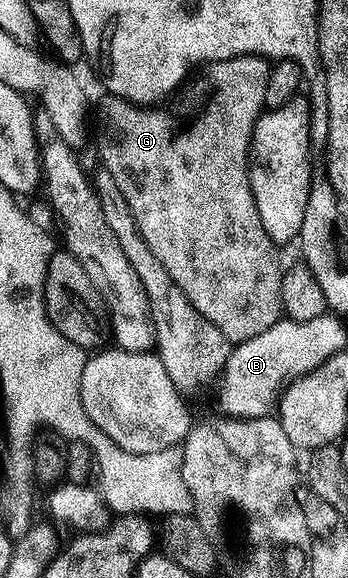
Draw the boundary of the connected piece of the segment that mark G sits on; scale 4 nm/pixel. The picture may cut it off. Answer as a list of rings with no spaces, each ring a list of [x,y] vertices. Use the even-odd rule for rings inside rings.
[[[239,55],[233,59],[223,59],[220,63],[211,64],[208,75],[208,80],[204,83],[204,91],[196,91],[192,95],[192,100],[189,101],[188,107],[192,111],[196,111],[187,119],[184,115],[175,115],[172,111],[163,111],[163,106],[160,105],[141,105],[138,103],[131,103],[130,101],[118,97],[117,95],[105,94],[104,100],[100,104],[95,104],[94,113],[96,109],[96,147],[100,150],[100,164],[103,170],[110,173],[110,177],[114,177],[114,185],[118,185],[118,190],[121,191],[122,197],[126,197],[126,205],[130,205],[130,213],[134,213],[134,221],[138,225],[138,233],[142,233],[142,241],[146,241],[146,245],[150,245],[150,253],[154,253],[154,257],[158,257],[158,261],[162,261],[166,273],[170,273],[170,277],[174,277],[174,285],[178,285],[178,289],[182,289],[186,293],[186,297],[190,301],[190,305],[194,305],[194,309],[198,309],[198,313],[202,313],[202,317],[206,317],[206,321],[210,321],[210,325],[214,325],[224,336],[228,338],[229,344],[235,345],[242,341],[250,341],[250,337],[258,337],[258,333],[266,333],[266,329],[270,329],[270,325],[277,323],[282,317],[282,277],[284,276],[282,270],[282,262],[276,256],[278,251],[277,244],[272,242],[270,233],[266,233],[266,229],[262,229],[262,217],[258,217],[258,205],[254,205],[254,193],[250,189],[250,177],[248,176],[248,164],[250,162],[250,144],[252,141],[252,130],[258,121],[258,117],[265,110],[264,102],[266,101],[266,81],[270,77],[273,64],[265,59],[263,55]]]

